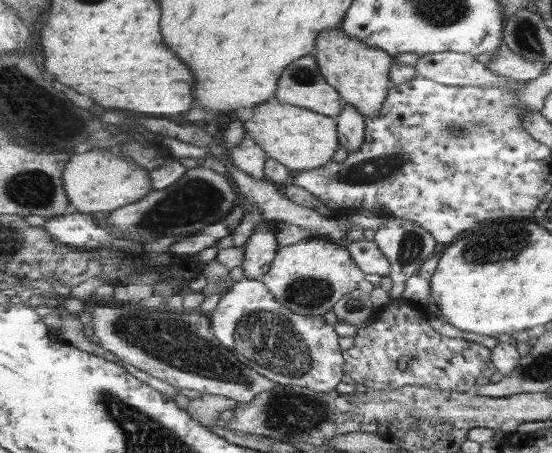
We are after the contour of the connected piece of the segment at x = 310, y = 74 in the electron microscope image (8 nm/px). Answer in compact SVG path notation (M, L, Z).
M313 54L291 63L278 82L276 100L332 118L342 113L341 92L326 81Z

